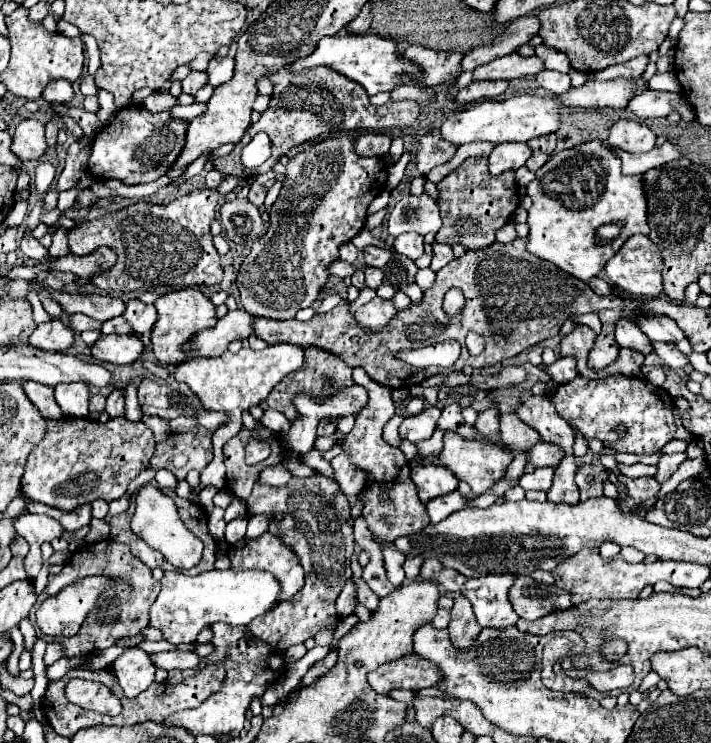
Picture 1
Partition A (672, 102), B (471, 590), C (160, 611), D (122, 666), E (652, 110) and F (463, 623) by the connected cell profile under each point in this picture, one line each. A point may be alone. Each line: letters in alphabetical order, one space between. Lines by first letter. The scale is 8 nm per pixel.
A E
B
C
D
F

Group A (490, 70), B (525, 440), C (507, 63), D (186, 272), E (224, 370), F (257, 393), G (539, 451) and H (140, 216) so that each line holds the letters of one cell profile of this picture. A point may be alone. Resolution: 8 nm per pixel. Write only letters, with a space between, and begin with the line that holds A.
A C
B
D H
E F
G

